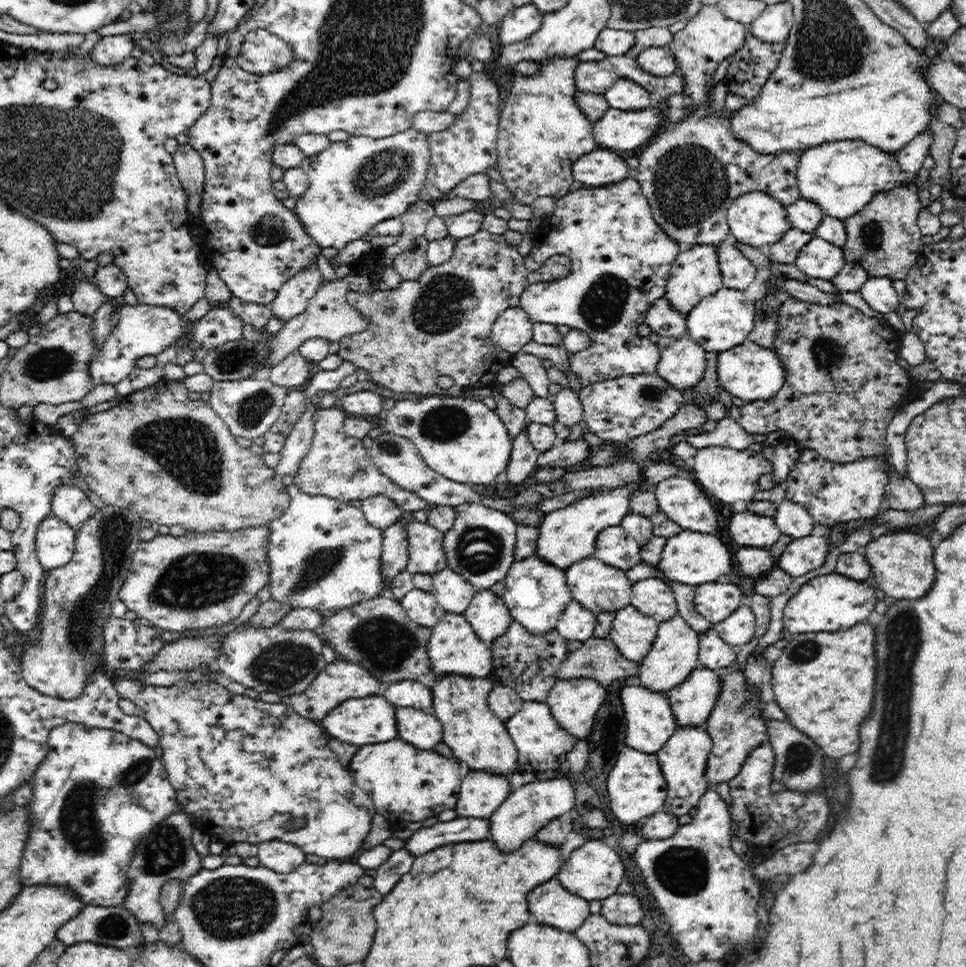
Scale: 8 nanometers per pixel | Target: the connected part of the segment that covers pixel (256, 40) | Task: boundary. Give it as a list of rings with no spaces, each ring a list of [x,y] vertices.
[[[257,31],[248,34],[237,63],[246,72],[264,76],[289,67],[294,59],[294,51],[285,40],[270,32]]]

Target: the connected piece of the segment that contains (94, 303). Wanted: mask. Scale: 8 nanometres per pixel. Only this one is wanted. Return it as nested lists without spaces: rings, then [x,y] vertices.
[[[80,273],[75,276],[71,297],[74,311],[89,318],[93,318],[98,308],[102,308],[109,299],[100,289],[96,289],[92,280],[86,282],[85,279],[82,279]]]

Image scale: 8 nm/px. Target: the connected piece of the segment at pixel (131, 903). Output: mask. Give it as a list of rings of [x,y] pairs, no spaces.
[[[184,811],[172,813],[164,822],[156,826],[138,844],[127,872],[128,894],[122,906],[126,907],[139,922],[149,922],[160,930],[164,926],[164,911],[160,906],[160,888],[166,880],[180,878],[184,881],[188,876],[196,874],[202,868],[201,854],[192,844],[192,819]]]

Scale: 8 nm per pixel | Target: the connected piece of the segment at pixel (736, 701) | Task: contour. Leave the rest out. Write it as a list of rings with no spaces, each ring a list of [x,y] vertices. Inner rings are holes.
[[[738,661],[731,665],[730,672],[719,676],[720,694],[714,709],[704,724],[706,733],[712,737],[713,747],[707,760],[706,779],[710,786],[728,783],[736,776],[748,755],[760,745],[769,742],[767,726],[770,718],[763,717],[762,710],[768,702],[763,702],[761,690],[749,686],[746,671],[738,667]]]

